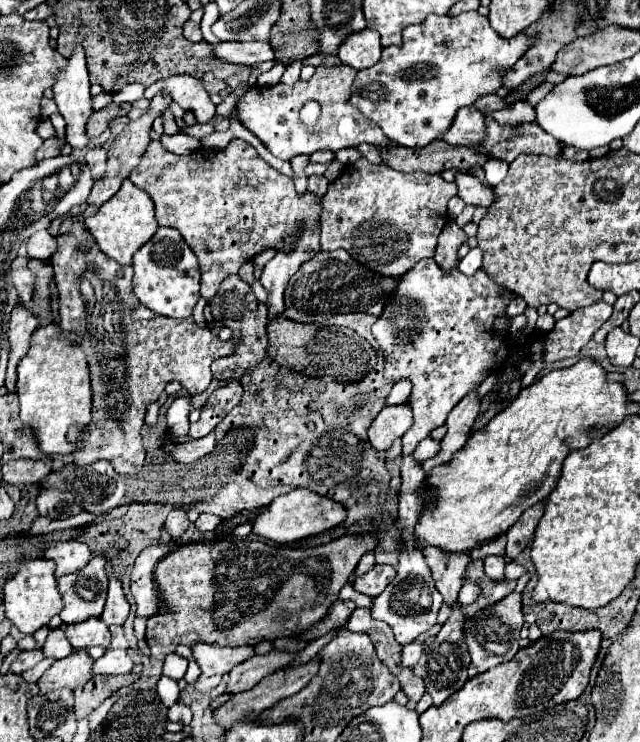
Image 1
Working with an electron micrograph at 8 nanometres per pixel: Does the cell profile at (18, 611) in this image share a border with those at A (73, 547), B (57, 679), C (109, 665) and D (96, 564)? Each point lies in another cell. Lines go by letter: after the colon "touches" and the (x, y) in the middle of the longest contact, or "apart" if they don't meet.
A: touches (55, 566)
B: apart
C: apart
D: touches (60, 596)

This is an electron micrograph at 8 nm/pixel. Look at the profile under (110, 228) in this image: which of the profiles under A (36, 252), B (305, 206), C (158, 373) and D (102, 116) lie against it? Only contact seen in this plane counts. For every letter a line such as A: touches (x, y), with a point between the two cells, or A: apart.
A: apart
B: touches (148, 196)
C: touches (100, 249)
D: apart

